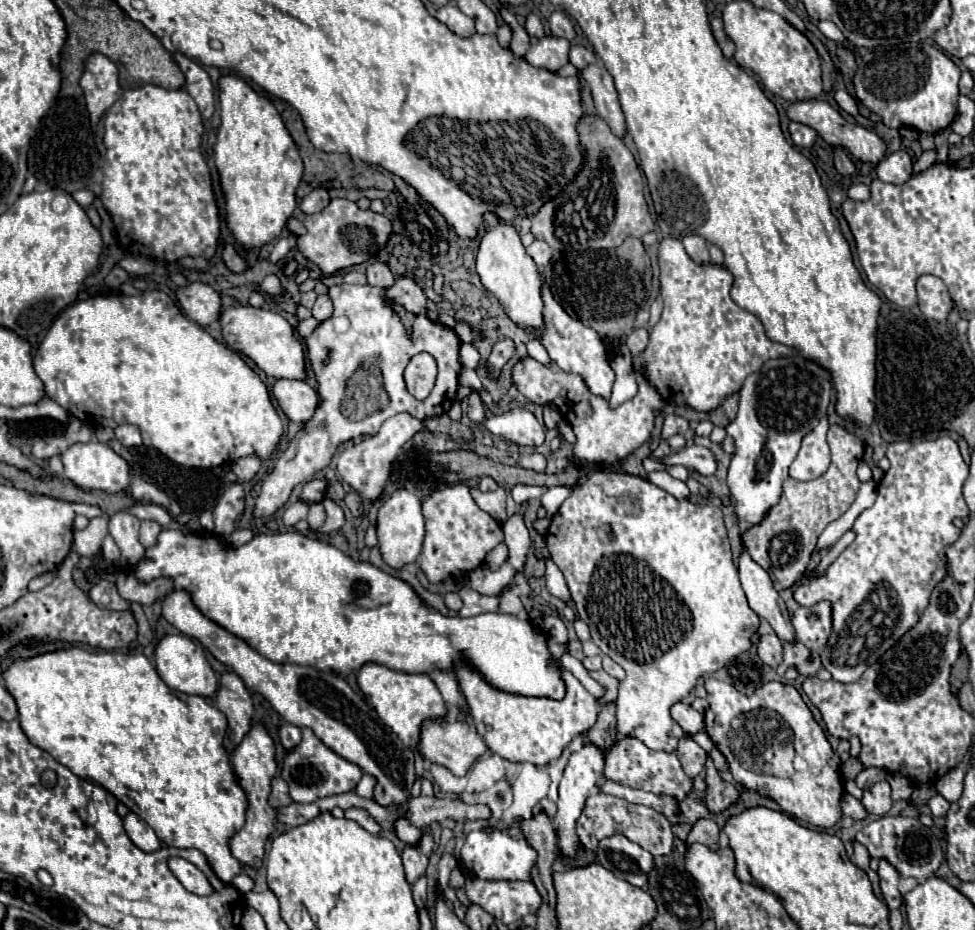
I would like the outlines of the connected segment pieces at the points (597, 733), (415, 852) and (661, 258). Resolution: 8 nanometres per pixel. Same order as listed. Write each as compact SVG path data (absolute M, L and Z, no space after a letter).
M609 701L603 705L597 723L589 731L589 741L597 743L603 751L607 751L617 741L617 727L615 727L615 703Z
M427 827L423 829L423 837L417 847L405 847L401 857L403 857L403 867L405 867L405 879L409 885L413 885L419 877L425 875L431 847L433 847L433 839L431 839Z
M665 237L659 245L657 263L661 271L661 297L663 297L663 313L659 323L653 327L649 337L649 345L645 353L639 357L643 365L643 373L649 383L659 391L665 403L689 405L695 411L711 411L717 409L725 397L737 393L747 379L747 375L755 373L765 361L775 357L791 357L795 353L793 347L783 343L775 343L767 337L763 323L753 313L741 309L729 295L733 287L733 275L723 265L699 265L695 263L683 243L675 237Z

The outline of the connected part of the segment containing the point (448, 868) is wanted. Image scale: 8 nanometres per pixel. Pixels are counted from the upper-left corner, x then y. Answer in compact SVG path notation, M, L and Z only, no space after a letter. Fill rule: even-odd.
M443 853L441 861L439 861L439 887L441 891L447 889L447 881L449 881L449 873L453 871L453 867L457 865L457 859L449 853Z

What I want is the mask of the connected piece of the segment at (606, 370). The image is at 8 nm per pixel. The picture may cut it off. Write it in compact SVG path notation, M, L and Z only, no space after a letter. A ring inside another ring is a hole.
M541 277L541 281L543 281L543 287L541 287L541 295L543 295L543 327L531 329L531 335L539 337L539 343L547 349L549 357L563 371L581 375L583 381L587 383L587 387L591 389L591 393L609 399L611 397L613 379L615 379L615 373L613 373L613 369L609 365L609 347L605 345L605 341L601 339L599 333L595 333L593 329L585 327L579 319L569 317L565 313L565 309L553 299L551 289L545 283L543 277Z

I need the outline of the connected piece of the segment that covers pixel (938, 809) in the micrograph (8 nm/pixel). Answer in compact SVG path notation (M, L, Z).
M935 795L933 799L929 799L927 805L929 805L933 817L945 817L945 813L947 813L947 809L949 809L949 803L947 803L941 795Z

